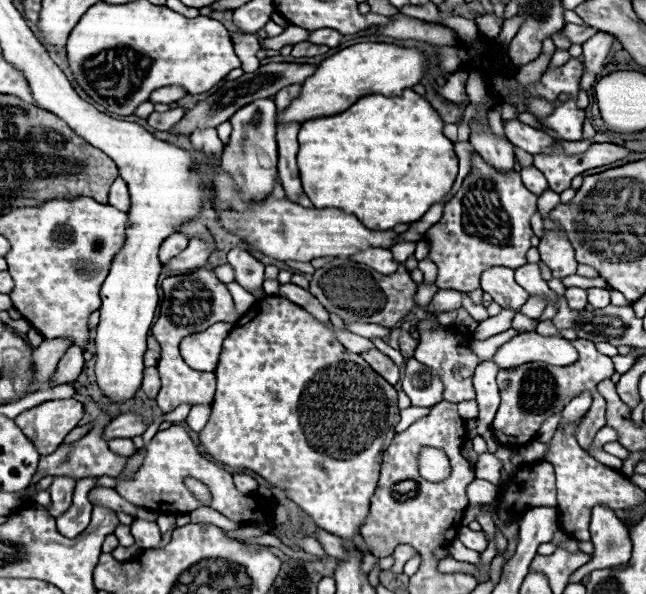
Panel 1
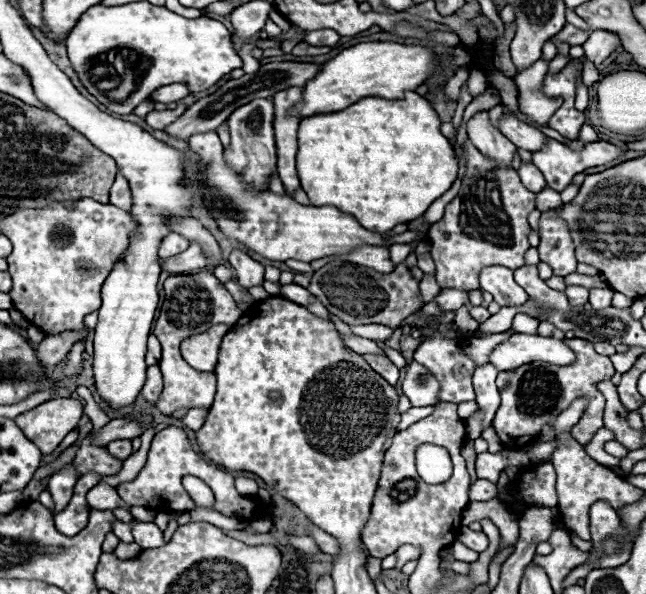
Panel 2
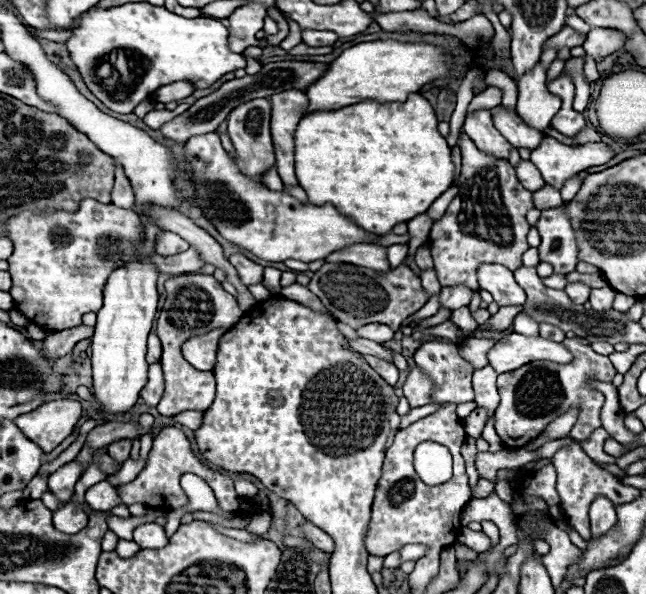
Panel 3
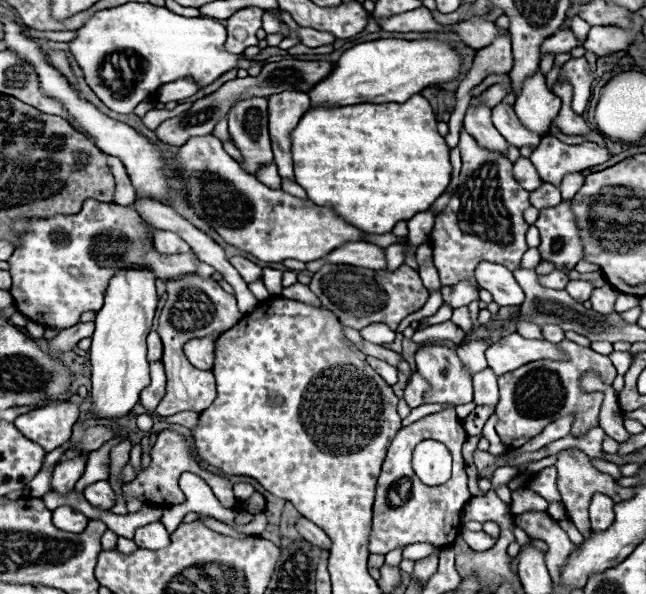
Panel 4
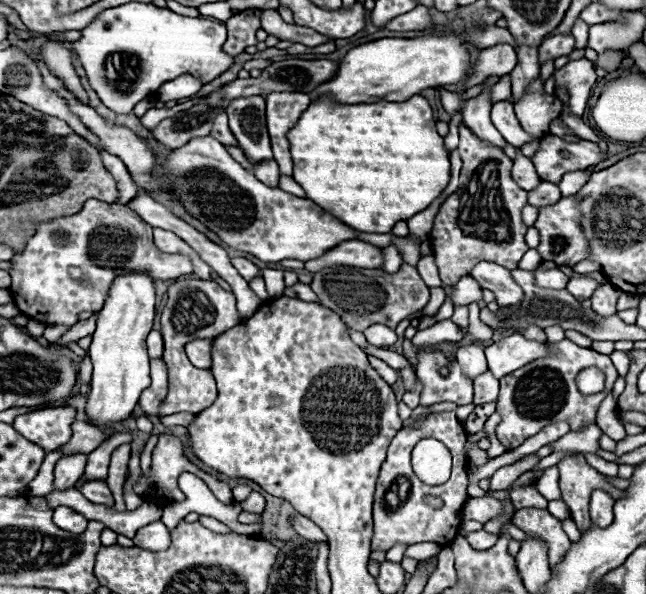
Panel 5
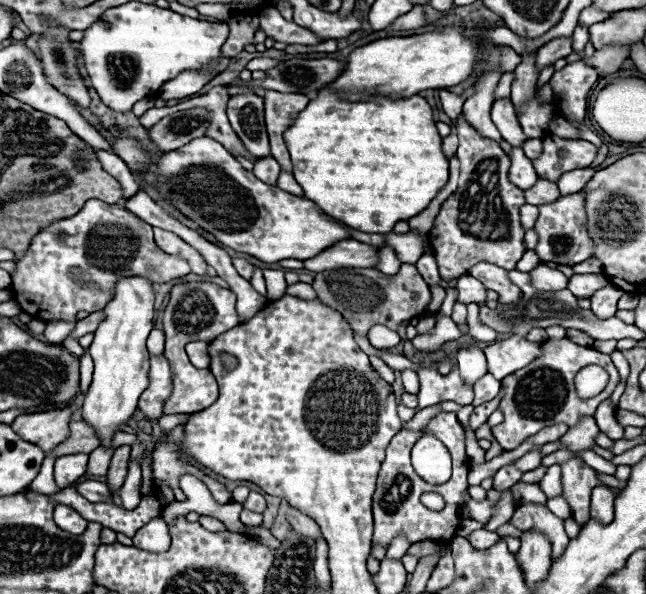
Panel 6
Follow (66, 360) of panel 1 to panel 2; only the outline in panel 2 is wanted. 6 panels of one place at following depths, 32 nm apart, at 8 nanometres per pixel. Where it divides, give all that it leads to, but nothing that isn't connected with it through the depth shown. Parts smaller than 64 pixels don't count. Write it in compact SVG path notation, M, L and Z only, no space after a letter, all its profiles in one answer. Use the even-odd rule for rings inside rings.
M76 342L76 346L72 346L72 350L68 352L68 362L66 362L66 368L64 368L64 378L70 378L70 376L76 376L80 366L82 366L82 352L86 348L86 342Z

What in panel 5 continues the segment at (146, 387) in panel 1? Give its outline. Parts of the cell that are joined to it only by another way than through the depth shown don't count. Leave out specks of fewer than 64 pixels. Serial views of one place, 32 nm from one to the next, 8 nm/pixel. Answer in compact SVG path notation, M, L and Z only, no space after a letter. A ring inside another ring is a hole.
M162 358L152 360L152 384L140 394L140 408L146 416L160 416L160 404L168 394L168 368Z

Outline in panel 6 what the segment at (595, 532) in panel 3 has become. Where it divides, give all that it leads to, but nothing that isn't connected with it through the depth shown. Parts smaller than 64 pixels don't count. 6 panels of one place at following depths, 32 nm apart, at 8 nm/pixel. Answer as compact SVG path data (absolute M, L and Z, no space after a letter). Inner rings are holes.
M596 486L592 490L592 504L590 504L590 516L596 518L602 524L612 522L614 518L614 490L608 486Z

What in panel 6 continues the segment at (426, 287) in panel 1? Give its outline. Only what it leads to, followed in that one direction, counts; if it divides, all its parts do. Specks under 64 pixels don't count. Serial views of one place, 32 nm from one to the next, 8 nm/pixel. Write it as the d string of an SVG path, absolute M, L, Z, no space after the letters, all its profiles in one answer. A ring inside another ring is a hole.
M426 252L418 262L416 262L420 274L424 276L424 280L434 286L434 284L440 284L440 274L438 274L438 266L436 266L436 258L432 252Z

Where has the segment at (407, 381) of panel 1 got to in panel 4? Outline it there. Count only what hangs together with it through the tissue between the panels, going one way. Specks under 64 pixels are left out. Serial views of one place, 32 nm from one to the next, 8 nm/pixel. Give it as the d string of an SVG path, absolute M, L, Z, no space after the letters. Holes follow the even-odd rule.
M414 370L412 380L410 380L410 384L406 386L406 390L404 390L404 400L408 402L410 408L416 408L416 406L424 404L424 402L422 402L422 396L424 396L426 388L428 388L428 384L426 384L426 382L422 380L422 376Z

